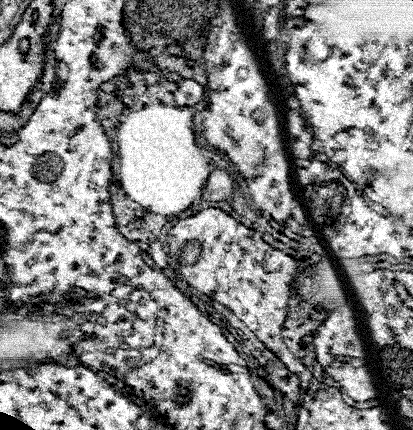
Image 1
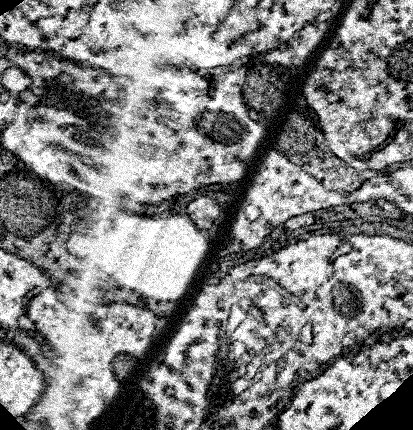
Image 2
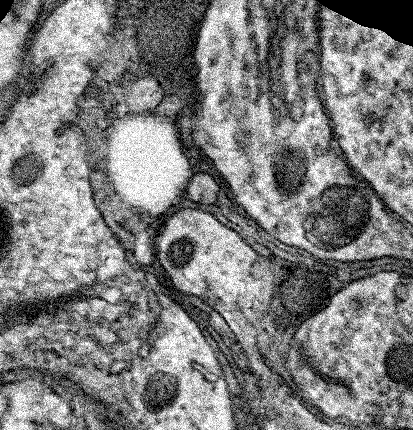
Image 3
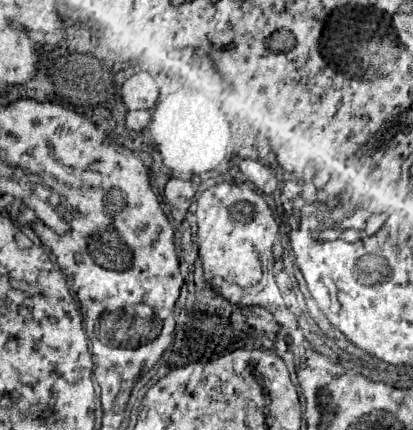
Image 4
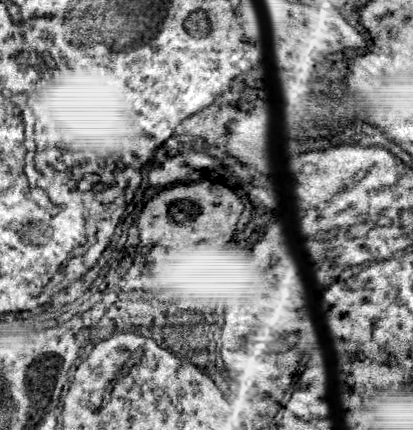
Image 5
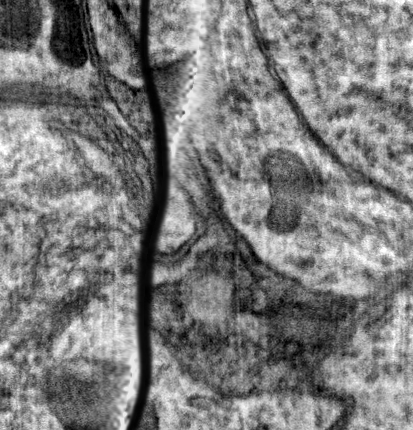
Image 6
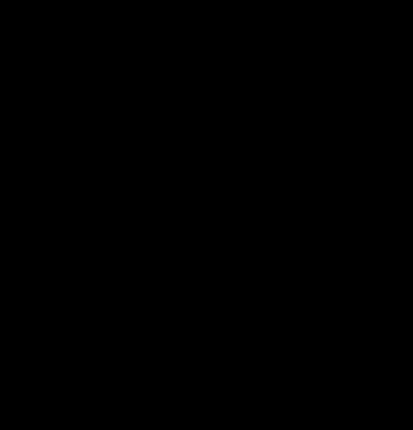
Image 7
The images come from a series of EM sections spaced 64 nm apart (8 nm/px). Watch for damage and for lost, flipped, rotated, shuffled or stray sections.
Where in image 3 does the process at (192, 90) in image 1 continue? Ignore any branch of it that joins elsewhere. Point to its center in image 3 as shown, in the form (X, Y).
(168, 106)

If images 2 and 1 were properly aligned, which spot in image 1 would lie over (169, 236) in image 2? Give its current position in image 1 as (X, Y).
(185, 160)

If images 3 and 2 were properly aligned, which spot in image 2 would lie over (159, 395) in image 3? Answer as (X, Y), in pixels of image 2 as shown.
(347, 303)

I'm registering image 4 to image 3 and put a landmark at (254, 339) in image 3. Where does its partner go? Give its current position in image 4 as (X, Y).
(276, 320)

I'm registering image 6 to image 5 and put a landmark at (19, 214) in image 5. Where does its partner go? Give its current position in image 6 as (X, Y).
(36, 201)

